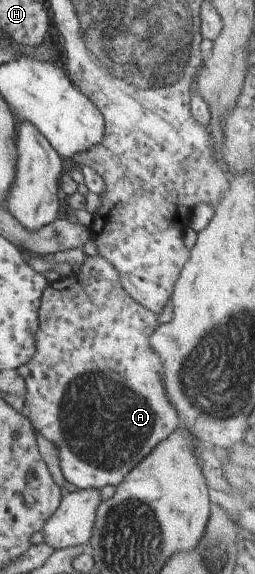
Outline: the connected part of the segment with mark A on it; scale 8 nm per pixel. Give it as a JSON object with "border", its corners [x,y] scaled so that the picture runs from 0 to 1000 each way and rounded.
{"border":[[[396,443],[337,446],[318,456],[310,470],[235,483],[208,491],[188,491],[169,502],[149,535],[149,571],[133,589],[137,611],[125,624],[90,638],[75,638],[63,648],[82,655],[98,669],[94,718],[129,740],[184,768],[200,768],[224,779],[227,812],[255,838],[294,845],[306,854],[341,850],[396,852],[408,845],[455,847],[506,824],[518,814],[537,810],[635,765],[647,765],[671,751],[710,740],[694,730],[690,713],[659,700],[659,688],[635,662],[635,629],[604,615],[584,598],[588,584],[608,577],[616,547],[561,535],[525,521],[514,521],[475,500],[463,472]]]}

